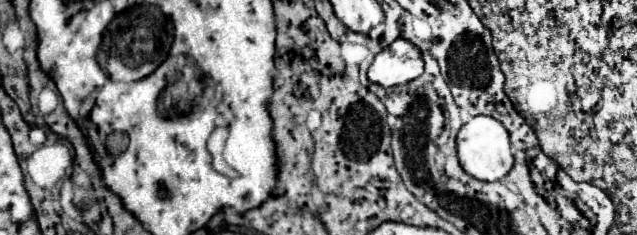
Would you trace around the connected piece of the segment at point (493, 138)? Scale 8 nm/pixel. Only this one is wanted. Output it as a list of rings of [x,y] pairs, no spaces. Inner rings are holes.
[[[472,117],[466,125],[462,125],[456,137],[456,145],[462,169],[480,181],[500,181],[514,165],[514,155],[510,151],[510,135],[506,127],[494,117]]]

